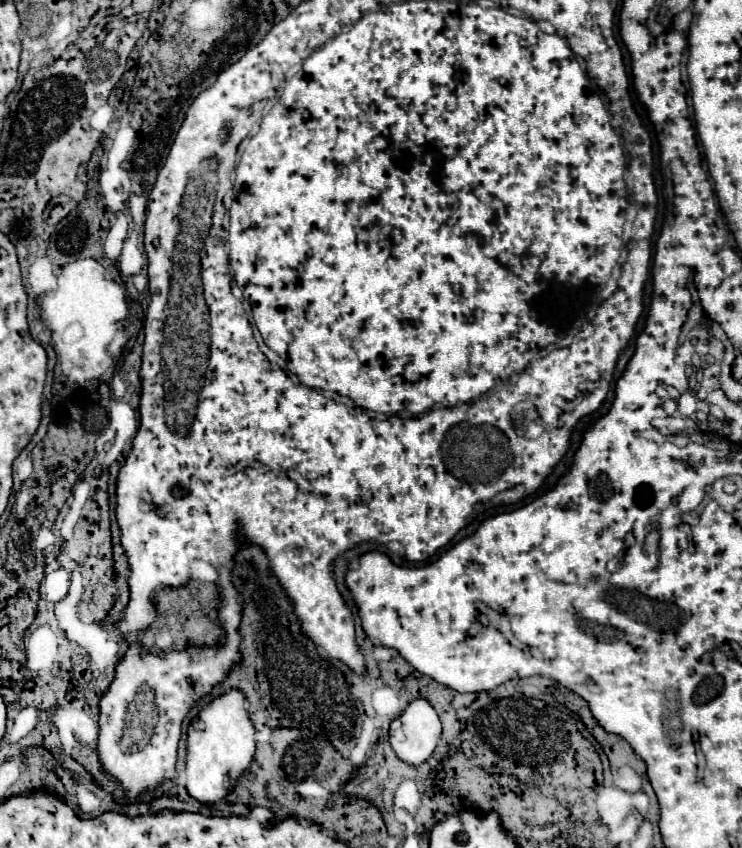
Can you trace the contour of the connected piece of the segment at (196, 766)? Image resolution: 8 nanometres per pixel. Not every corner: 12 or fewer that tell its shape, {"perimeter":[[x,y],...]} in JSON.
{"perimeter":[[240,691],[188,727],[186,791],[212,807],[250,769],[256,741]]}

